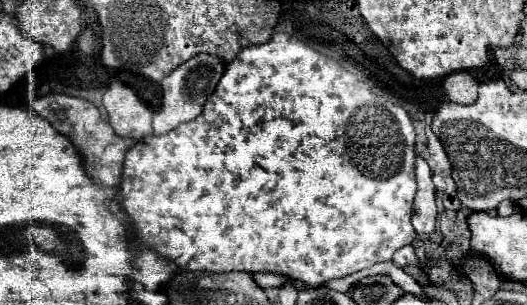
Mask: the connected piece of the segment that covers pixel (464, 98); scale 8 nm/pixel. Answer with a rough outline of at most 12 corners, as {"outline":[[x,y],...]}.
{"outline":[[466,71],[444,77],[442,89],[452,103],[470,105],[478,83]]}

